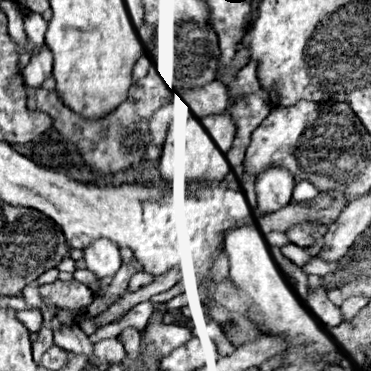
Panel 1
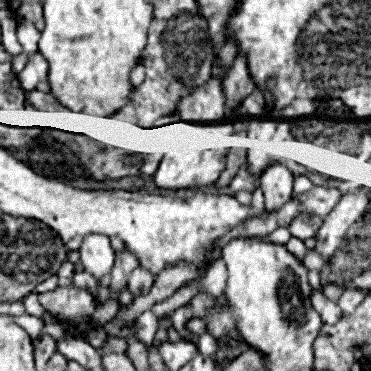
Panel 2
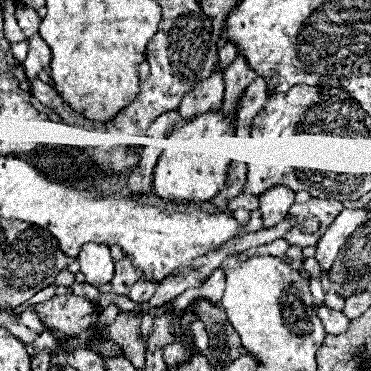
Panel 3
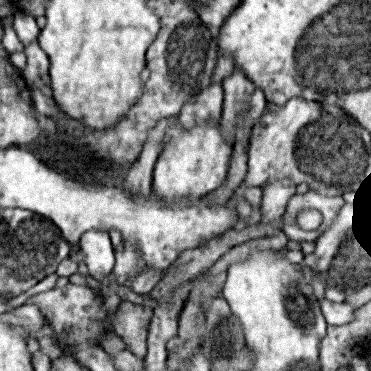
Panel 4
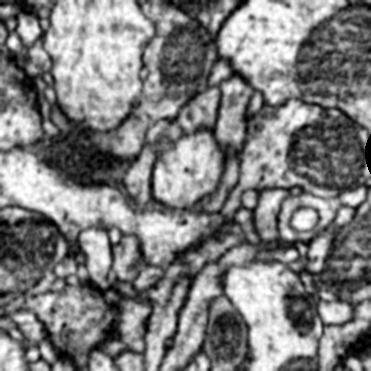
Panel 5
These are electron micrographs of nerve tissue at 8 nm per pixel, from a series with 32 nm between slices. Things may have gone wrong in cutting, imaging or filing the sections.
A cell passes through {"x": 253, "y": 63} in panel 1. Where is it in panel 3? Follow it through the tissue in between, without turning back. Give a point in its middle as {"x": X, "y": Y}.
{"x": 238, "y": 75}

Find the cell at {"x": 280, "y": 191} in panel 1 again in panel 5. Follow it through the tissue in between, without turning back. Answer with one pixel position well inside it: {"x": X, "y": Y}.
{"x": 265, "y": 215}

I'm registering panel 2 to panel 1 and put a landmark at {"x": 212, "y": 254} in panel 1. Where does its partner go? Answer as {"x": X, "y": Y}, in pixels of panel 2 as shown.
{"x": 208, "y": 261}

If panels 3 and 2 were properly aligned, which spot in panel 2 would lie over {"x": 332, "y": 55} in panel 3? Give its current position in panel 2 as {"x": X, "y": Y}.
{"x": 328, "y": 67}

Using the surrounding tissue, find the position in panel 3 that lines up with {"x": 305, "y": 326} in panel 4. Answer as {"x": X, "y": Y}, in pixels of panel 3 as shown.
{"x": 304, "y": 335}

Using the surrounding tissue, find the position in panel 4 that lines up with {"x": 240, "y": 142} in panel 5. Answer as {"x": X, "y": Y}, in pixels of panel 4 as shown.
{"x": 246, "y": 141}

